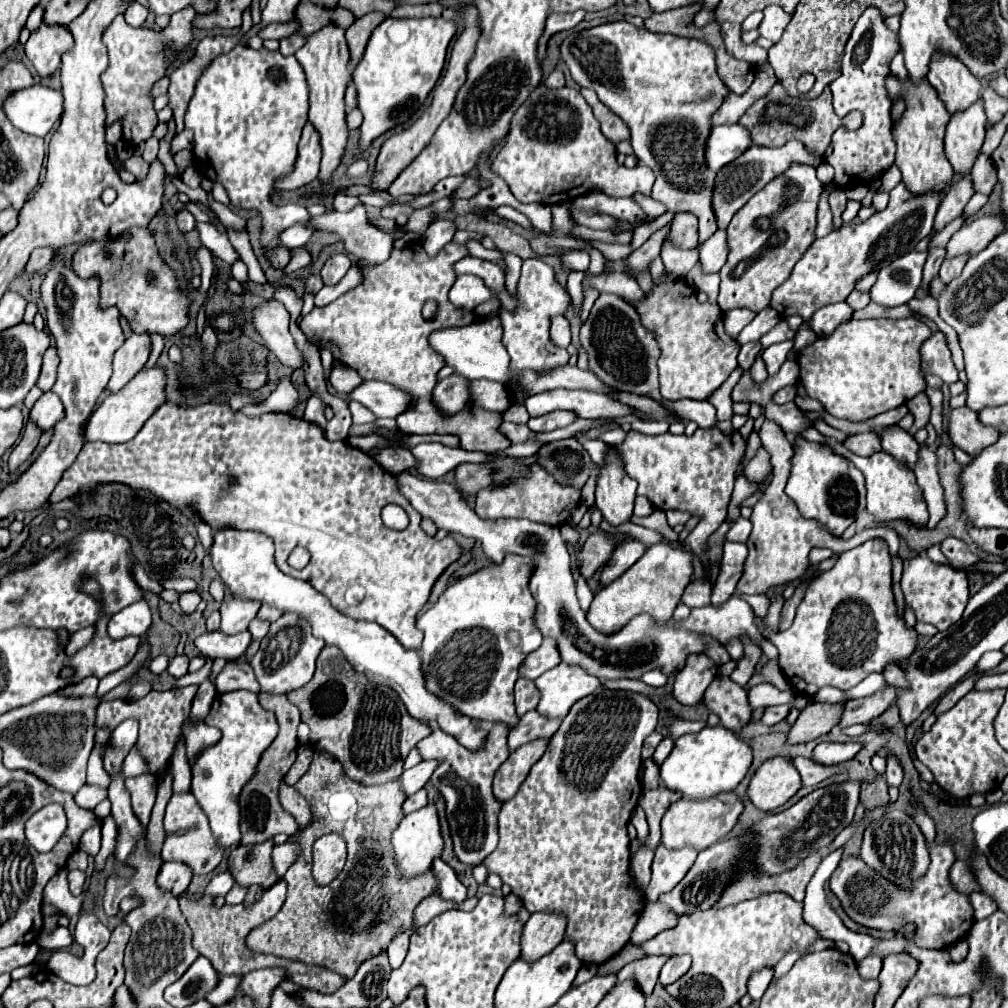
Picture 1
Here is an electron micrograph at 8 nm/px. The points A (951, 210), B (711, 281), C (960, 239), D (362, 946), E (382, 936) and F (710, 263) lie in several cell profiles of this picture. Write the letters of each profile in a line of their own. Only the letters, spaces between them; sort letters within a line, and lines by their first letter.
A
B
C
D E
F

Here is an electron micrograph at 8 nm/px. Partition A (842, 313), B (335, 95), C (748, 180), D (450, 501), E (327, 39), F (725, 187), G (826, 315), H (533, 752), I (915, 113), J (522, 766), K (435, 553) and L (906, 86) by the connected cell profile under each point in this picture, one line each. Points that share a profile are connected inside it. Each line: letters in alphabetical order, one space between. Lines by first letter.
A G
B E
C F
D
H J
I L
K

